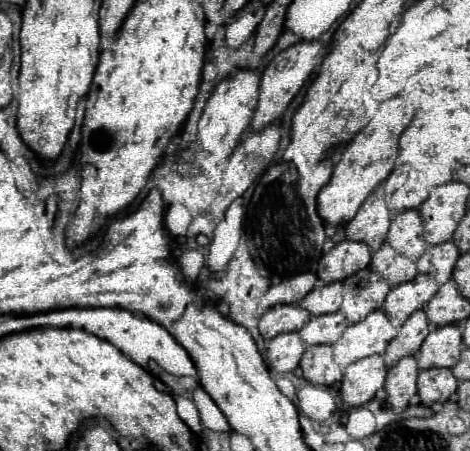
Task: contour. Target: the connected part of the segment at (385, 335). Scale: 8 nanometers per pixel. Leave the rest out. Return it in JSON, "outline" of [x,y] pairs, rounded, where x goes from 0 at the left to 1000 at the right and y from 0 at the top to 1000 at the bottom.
{"outline":[[[796,685],[770,712],[745,716],[740,729],[711,761],[711,792],[723,814],[745,809],[757,796],[817,783],[826,761],[847,743],[847,721],[826,703],[817,685]]]}

